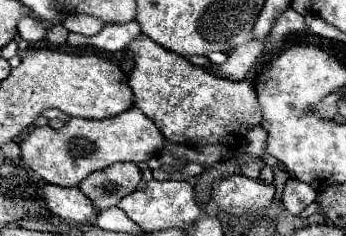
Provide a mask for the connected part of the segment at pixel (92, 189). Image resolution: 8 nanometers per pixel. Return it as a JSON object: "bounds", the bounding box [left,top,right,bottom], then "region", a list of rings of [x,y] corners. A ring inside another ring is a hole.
{"bounds":[79,163,141,211],"region":[[[115,163],[103,171],[95,171],[79,183],[79,191],[87,195],[97,211],[117,205],[125,195],[133,193],[141,181],[135,163]]]}

